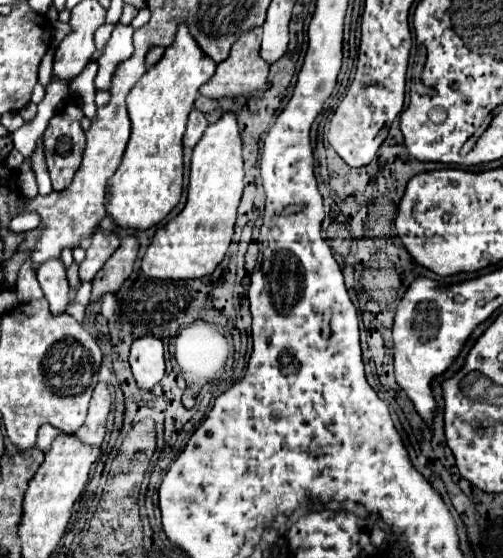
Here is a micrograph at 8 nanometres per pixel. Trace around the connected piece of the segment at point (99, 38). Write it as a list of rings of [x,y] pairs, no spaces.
[[[103,23],[103,25],[95,31],[95,47],[97,47],[99,51],[101,51],[101,49],[105,47],[105,43],[109,41],[109,35],[111,35],[113,27],[115,27],[115,25],[107,25],[107,23]]]

